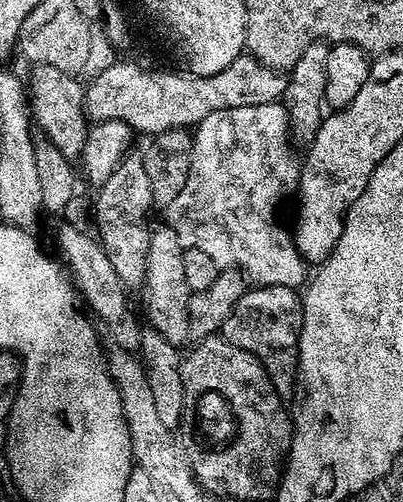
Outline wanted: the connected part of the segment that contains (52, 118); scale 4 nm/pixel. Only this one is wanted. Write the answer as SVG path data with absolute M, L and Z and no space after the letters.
M38 65L28 78L28 105L33 123L48 136L53 149L67 158L81 157L89 134L89 121L85 113L85 87L72 74L60 71L51 65Z

